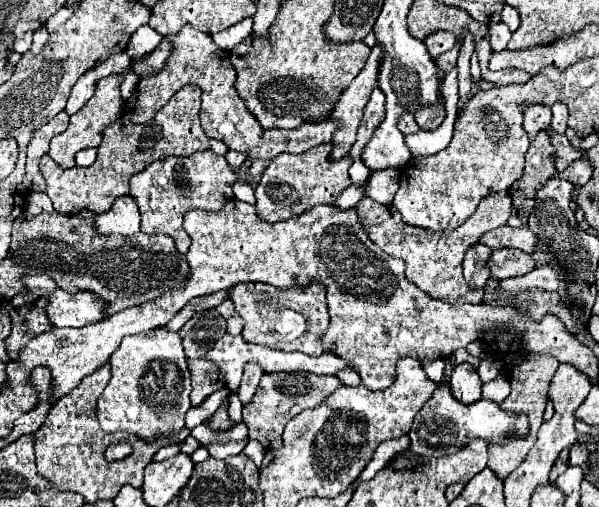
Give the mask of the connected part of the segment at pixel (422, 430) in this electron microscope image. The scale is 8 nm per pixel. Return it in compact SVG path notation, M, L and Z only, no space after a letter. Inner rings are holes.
M446 382L436 384L434 394L430 400L422 406L422 410L416 414L412 422L412 430L408 432L412 440L410 456L446 456L456 454L460 450L460 442L470 438L482 438L490 444L504 442L508 436L526 436L528 434L528 420L524 416L514 416L502 412L502 408L496 402L490 400L478 400L472 404L464 404L452 396L452 390Z

